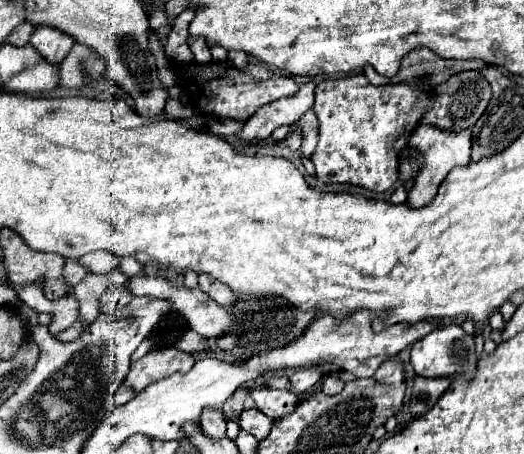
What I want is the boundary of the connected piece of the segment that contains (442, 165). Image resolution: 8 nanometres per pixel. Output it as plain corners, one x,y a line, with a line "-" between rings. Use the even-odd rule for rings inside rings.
419,124
409,140
409,146
415,146
425,154
425,166
415,176
415,184
409,190
409,198
407,198
409,206
421,208
421,206
427,206
429,202
433,202
439,184
445,180
445,176
451,172
451,168
465,166
471,162
471,156
469,156
471,154
471,128
455,132
455,130
441,130
431,124

